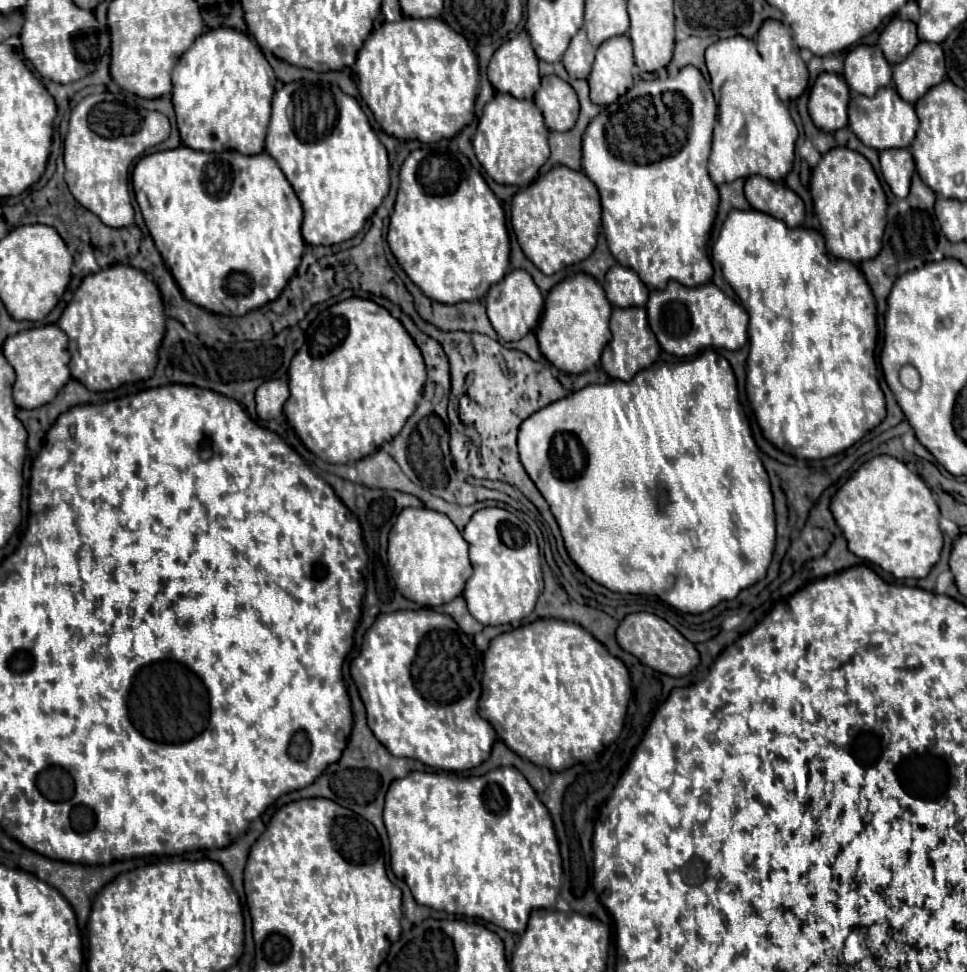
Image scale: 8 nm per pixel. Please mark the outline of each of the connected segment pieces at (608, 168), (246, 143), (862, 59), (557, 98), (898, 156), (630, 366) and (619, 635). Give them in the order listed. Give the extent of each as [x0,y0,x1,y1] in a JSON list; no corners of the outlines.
[[582,66,720,290],[172,26,276,154],[844,44,892,94],[534,76,578,132],[880,148,914,198],[602,306,660,380],[616,612,700,676]]

